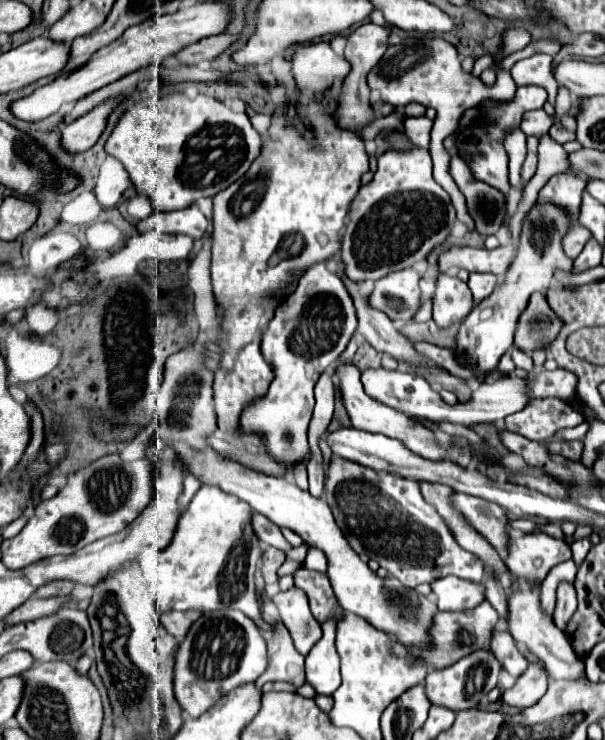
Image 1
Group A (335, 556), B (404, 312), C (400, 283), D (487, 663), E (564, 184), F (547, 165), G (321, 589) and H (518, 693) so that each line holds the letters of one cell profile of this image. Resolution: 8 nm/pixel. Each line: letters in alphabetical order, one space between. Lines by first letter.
A
B C
D
E
F
G
H

